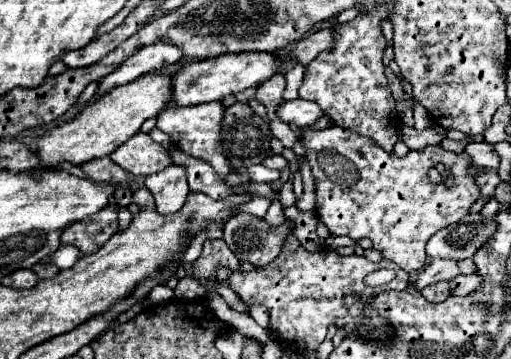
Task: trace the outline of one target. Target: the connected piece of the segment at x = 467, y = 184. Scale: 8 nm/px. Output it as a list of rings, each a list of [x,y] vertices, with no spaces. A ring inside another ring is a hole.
[[[301,127],[301,141],[315,177],[315,211],[331,235],[347,235],[355,241],[369,237],[373,249],[409,273],[423,269],[427,259],[425,243],[429,237],[461,221],[479,199],[475,179],[467,173],[471,165],[467,153],[449,153],[439,145],[429,145],[421,151],[409,151],[407,157],[399,159],[393,153],[385,153],[371,139],[343,127]],[[435,159],[445,165],[451,165],[449,159],[455,159],[455,183],[451,187],[429,181],[427,171]]]

